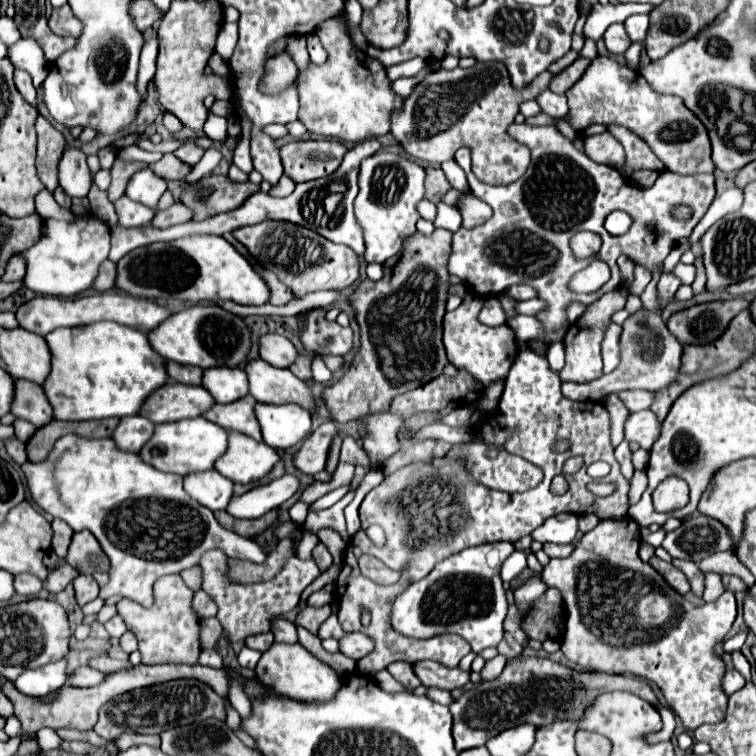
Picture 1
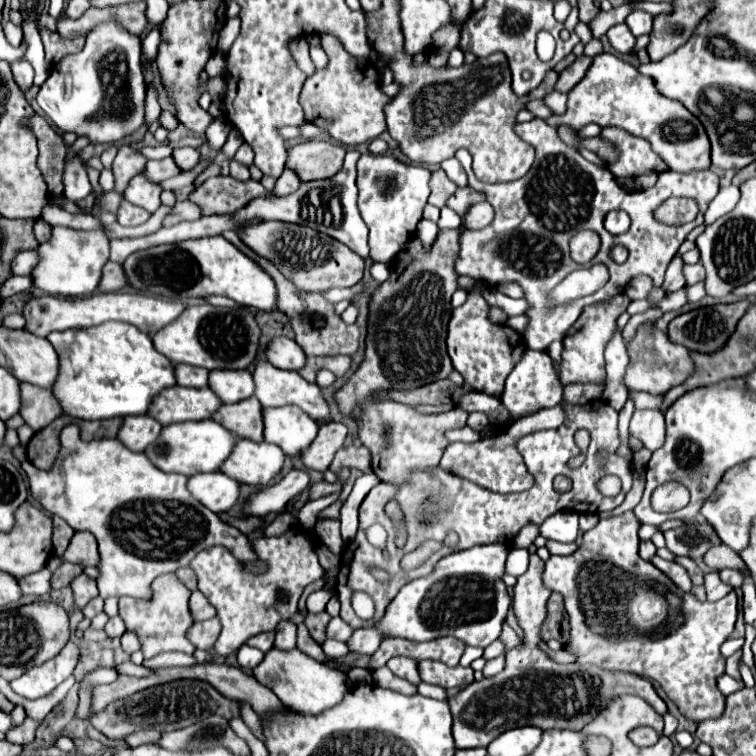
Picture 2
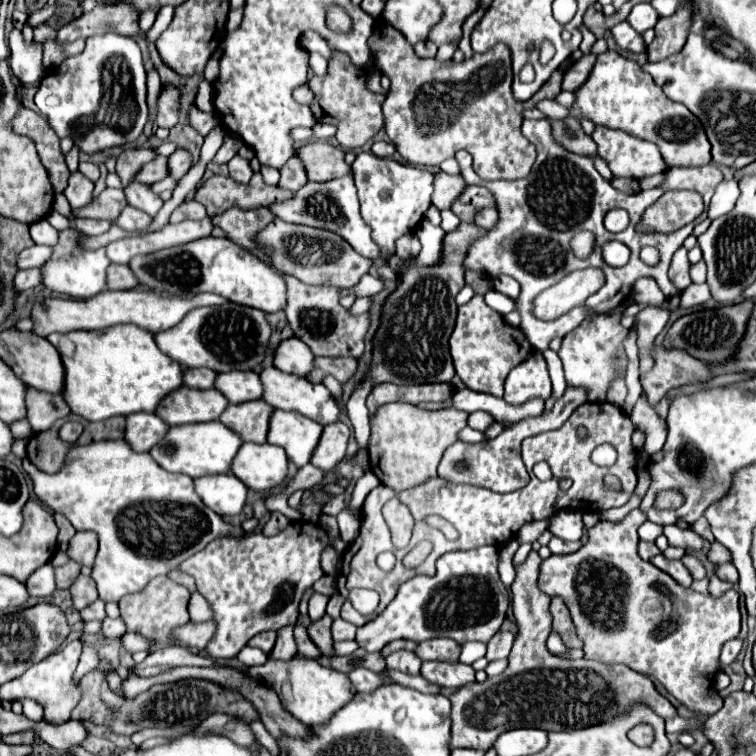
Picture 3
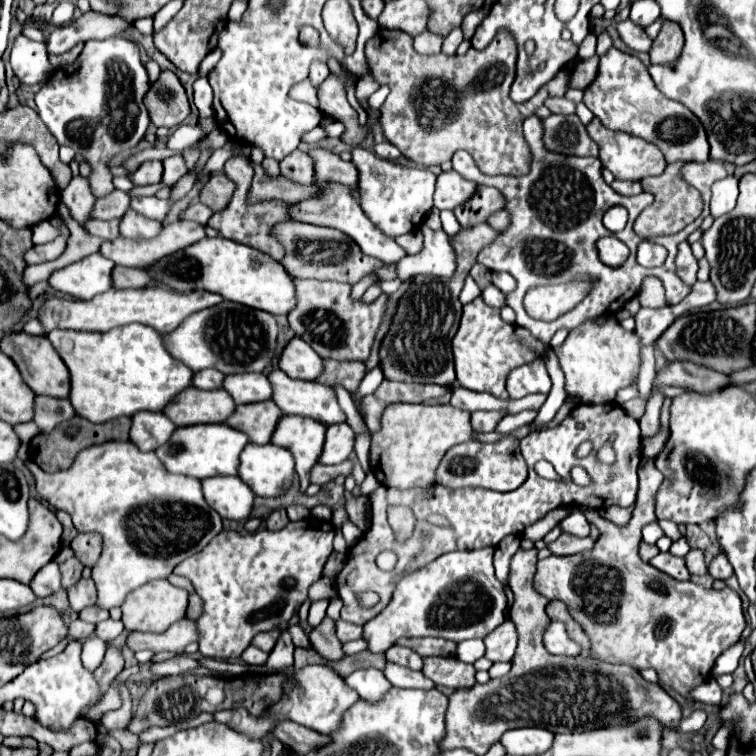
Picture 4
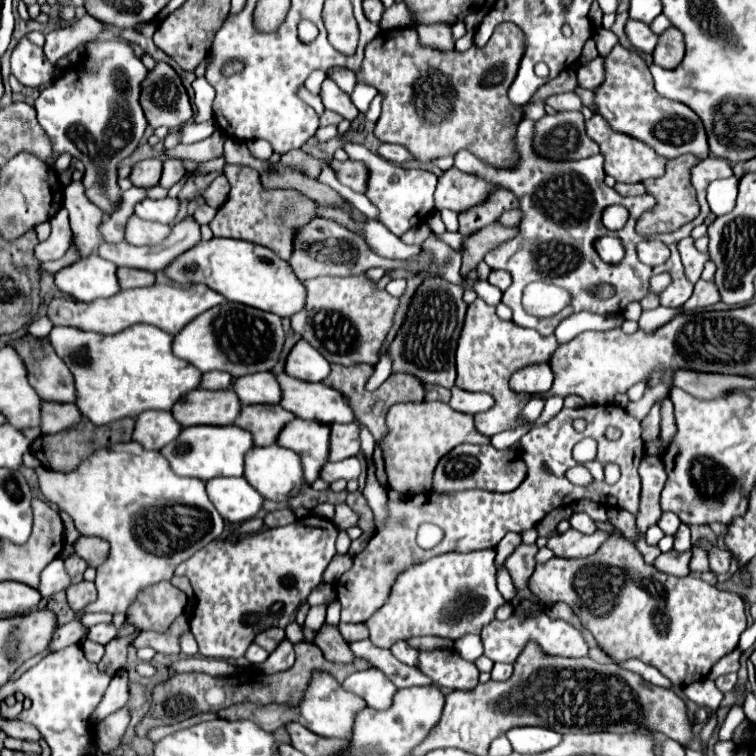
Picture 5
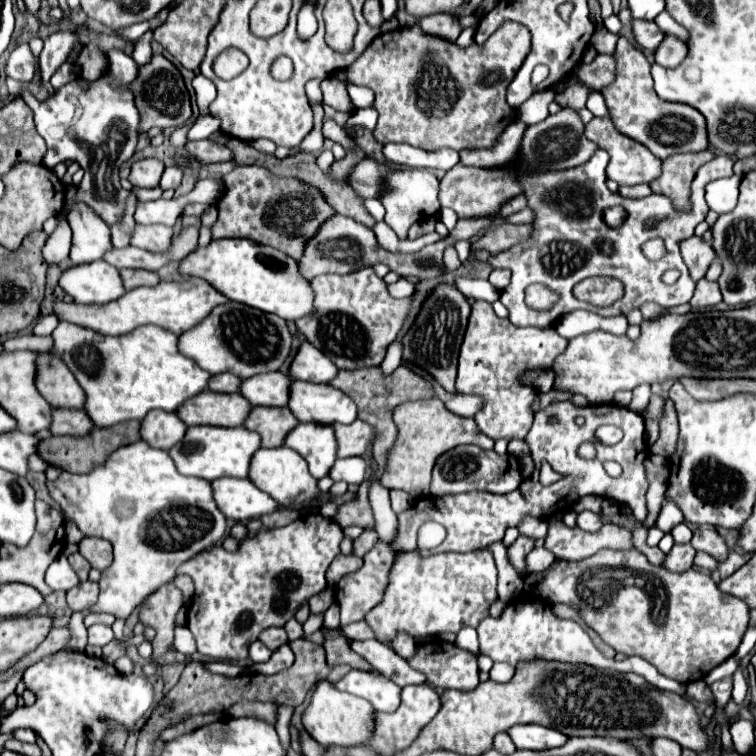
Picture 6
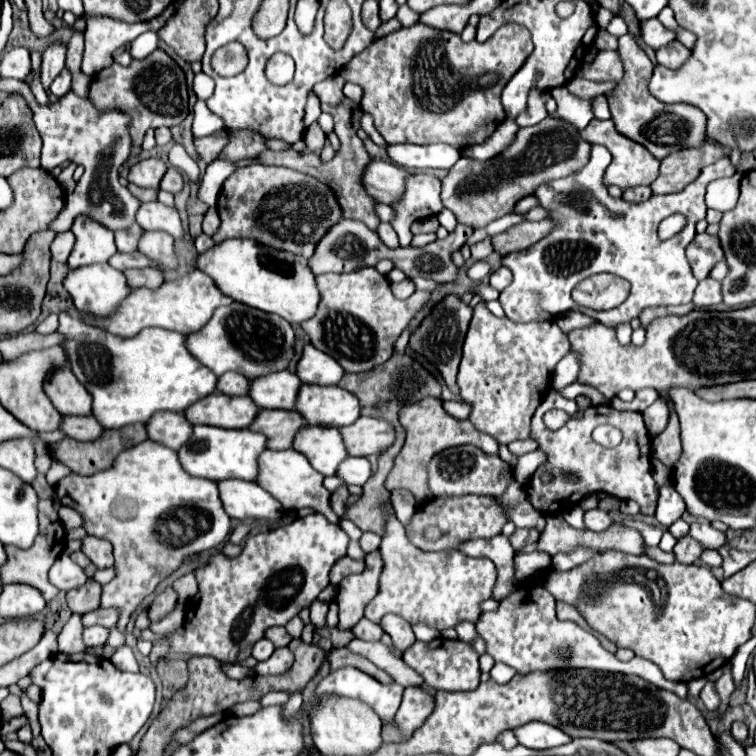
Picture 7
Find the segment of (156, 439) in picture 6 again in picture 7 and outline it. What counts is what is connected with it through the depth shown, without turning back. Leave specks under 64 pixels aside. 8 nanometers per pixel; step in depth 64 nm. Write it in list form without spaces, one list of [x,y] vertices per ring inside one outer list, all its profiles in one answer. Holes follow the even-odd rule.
[[[156,412],[146,426],[152,440],[162,442],[172,450],[180,450],[184,444],[188,444],[194,432],[194,426],[184,414],[178,412]]]

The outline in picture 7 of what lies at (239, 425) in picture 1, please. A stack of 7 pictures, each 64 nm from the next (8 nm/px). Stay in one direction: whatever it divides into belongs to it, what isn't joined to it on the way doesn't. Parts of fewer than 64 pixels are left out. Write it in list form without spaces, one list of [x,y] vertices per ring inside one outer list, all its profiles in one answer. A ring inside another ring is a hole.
[[[262,410],[250,430],[268,436],[270,450],[288,450],[294,444],[296,432],[306,426],[306,420],[296,410]]]

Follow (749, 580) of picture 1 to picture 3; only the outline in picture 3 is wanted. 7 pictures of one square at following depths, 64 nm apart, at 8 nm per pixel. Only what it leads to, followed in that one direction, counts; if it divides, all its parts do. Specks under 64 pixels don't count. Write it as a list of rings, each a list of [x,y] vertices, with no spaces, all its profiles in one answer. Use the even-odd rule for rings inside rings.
[[[714,542],[714,544],[712,544],[712,548],[710,548],[710,552],[708,552],[708,558],[710,558],[714,564],[720,564],[720,562],[730,562],[730,552],[728,552],[722,544]]]

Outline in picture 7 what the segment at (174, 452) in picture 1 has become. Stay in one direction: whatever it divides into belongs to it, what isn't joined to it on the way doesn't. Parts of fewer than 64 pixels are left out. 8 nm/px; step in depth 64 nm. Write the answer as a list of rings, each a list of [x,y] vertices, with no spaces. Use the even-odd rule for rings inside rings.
[[[196,426],[192,440],[178,450],[180,462],[184,470],[192,476],[208,478],[208,480],[226,480],[226,478],[240,478],[240,480],[256,480],[260,466],[260,454],[268,450],[266,438],[260,432],[252,430],[224,430],[216,426]]]

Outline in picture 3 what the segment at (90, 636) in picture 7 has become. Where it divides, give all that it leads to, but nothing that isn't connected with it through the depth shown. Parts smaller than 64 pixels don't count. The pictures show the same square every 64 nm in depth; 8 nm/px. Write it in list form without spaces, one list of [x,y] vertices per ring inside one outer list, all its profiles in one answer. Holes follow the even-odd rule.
[[[106,618],[104,622],[102,622],[102,636],[104,638],[122,638],[124,636],[124,632],[126,632],[126,626],[124,626],[124,622],[118,618],[118,620],[112,620],[112,618]]]

